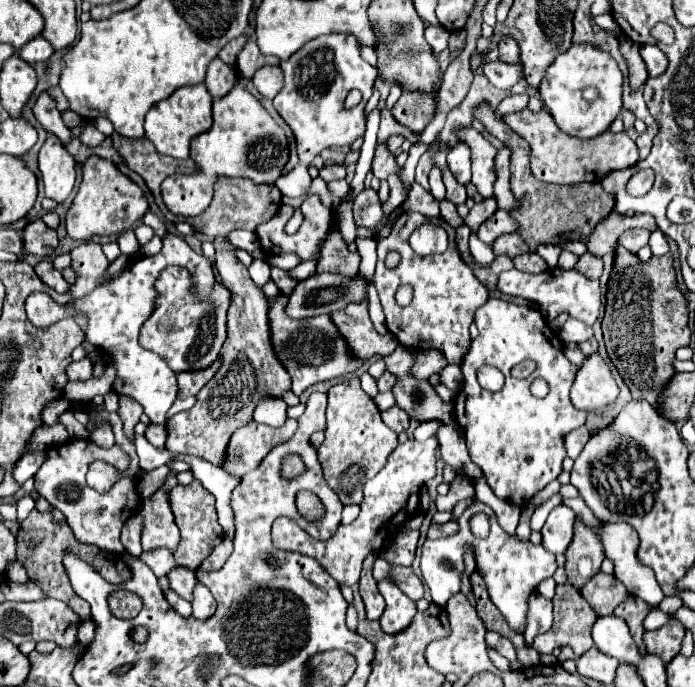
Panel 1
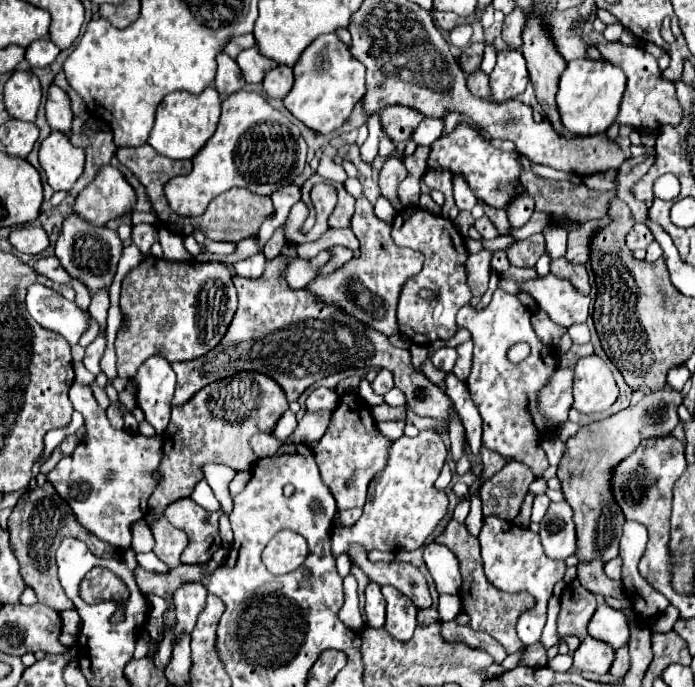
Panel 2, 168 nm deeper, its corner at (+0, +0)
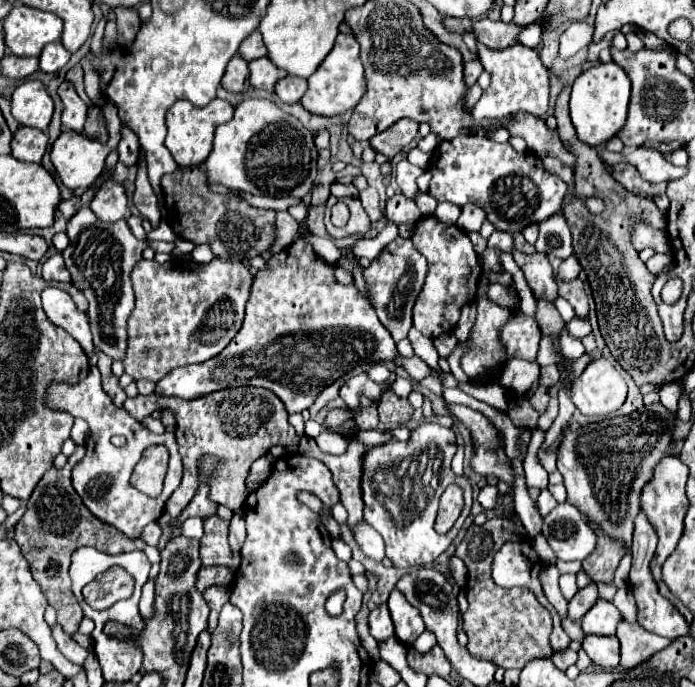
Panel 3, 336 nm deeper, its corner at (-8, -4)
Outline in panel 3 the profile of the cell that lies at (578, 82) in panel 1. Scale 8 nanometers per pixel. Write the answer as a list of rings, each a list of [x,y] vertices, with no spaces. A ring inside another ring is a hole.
[[[615,62],[599,64],[589,70],[585,70],[573,84],[571,90],[571,120],[577,130],[577,138],[589,146],[601,146],[623,128],[627,120],[627,104],[631,94],[631,82],[623,68],[619,68]]]

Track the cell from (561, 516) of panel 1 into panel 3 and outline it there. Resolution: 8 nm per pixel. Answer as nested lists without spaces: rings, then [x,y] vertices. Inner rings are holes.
[[[569,502],[559,504],[545,516],[541,532],[559,560],[585,560],[595,548],[595,532]]]

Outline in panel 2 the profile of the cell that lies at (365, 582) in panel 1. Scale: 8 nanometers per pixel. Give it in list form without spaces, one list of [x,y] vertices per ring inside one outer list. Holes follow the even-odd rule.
[[[371,582],[365,588],[365,620],[369,626],[379,628],[385,624],[385,600],[379,590],[379,584]]]

